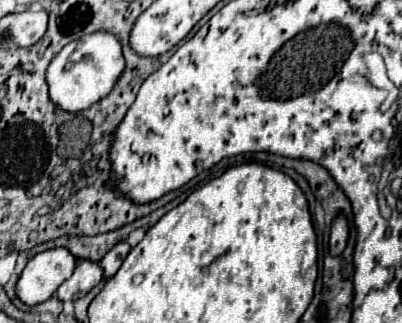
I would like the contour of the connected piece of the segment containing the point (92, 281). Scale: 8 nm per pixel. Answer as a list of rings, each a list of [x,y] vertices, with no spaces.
[[[78,261],[78,267],[74,269],[72,277],[66,279],[58,287],[58,299],[60,301],[76,301],[90,293],[100,281],[102,281],[102,267],[96,261]]]

